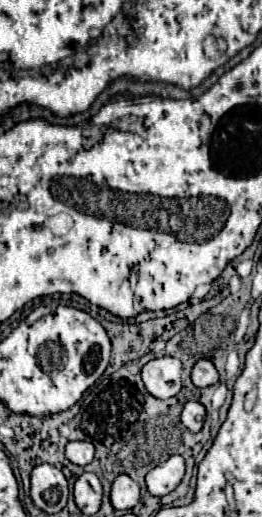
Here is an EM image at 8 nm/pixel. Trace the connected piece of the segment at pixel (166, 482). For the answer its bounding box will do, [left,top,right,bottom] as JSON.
[145,454,185,496]

